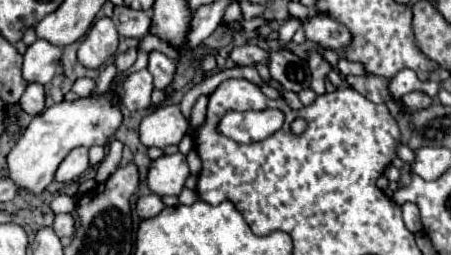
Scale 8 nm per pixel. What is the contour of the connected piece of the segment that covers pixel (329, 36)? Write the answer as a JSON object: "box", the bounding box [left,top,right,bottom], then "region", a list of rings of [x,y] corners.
{"box":[303,18,353,50],"region":[[[309,18],[303,24],[307,40],[315,42],[321,48],[341,50],[351,44],[353,34],[333,18]]]}

